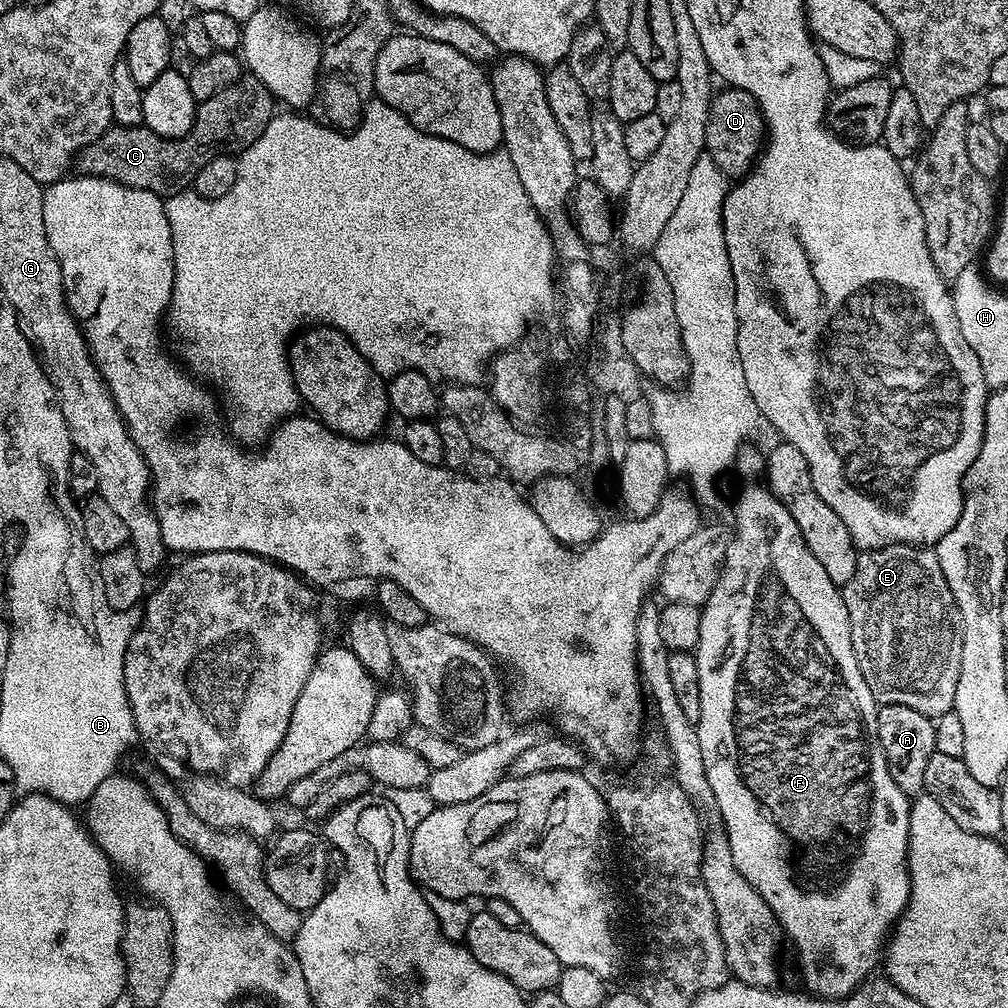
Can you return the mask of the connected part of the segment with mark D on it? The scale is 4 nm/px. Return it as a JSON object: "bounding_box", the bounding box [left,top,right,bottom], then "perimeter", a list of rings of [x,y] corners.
{"bounding_box":[704,86,766,178],"perimeter":[[[724,86],[713,95],[710,114],[706,118],[706,142],[704,150],[707,159],[722,170],[729,178],[743,178],[752,171],[766,143],[766,121],[760,115],[760,103],[741,88]]]}

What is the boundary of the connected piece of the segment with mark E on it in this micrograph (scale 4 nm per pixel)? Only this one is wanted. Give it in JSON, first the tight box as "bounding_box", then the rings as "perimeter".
{"bounding_box":[842,544,964,718],"perimeter":[[[886,544],[883,548],[861,551],[856,558],[854,578],[842,585],[842,591],[850,614],[852,649],[877,705],[910,706],[910,710],[933,718],[953,711],[962,666],[964,627],[954,594],[950,594],[950,586],[942,578],[935,551],[918,544]]]}

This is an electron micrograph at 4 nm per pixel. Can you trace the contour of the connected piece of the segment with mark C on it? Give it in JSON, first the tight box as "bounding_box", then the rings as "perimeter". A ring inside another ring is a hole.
{"bounding_box":[74,74,278,198],"perimeter":[[[248,74],[226,90],[218,90],[218,94],[199,101],[196,106],[194,126],[180,140],[167,140],[154,134],[154,130],[139,124],[125,128],[113,126],[107,128],[98,139],[74,157],[74,168],[81,176],[97,176],[99,180],[118,182],[122,186],[130,186],[138,190],[150,190],[155,196],[167,198],[191,189],[198,170],[202,170],[206,162],[219,156],[236,156],[248,149],[262,134],[262,130],[266,130],[266,126],[277,111],[276,107],[278,108],[277,101],[270,94],[268,87],[255,76]]]}

